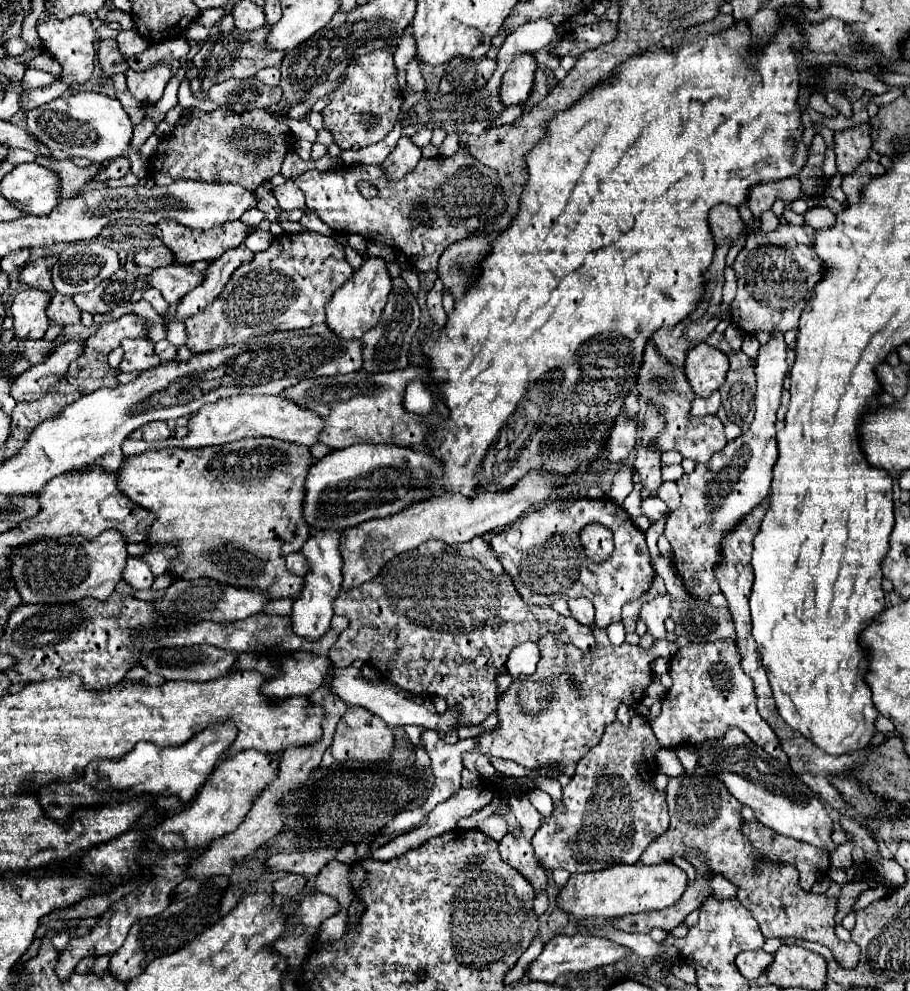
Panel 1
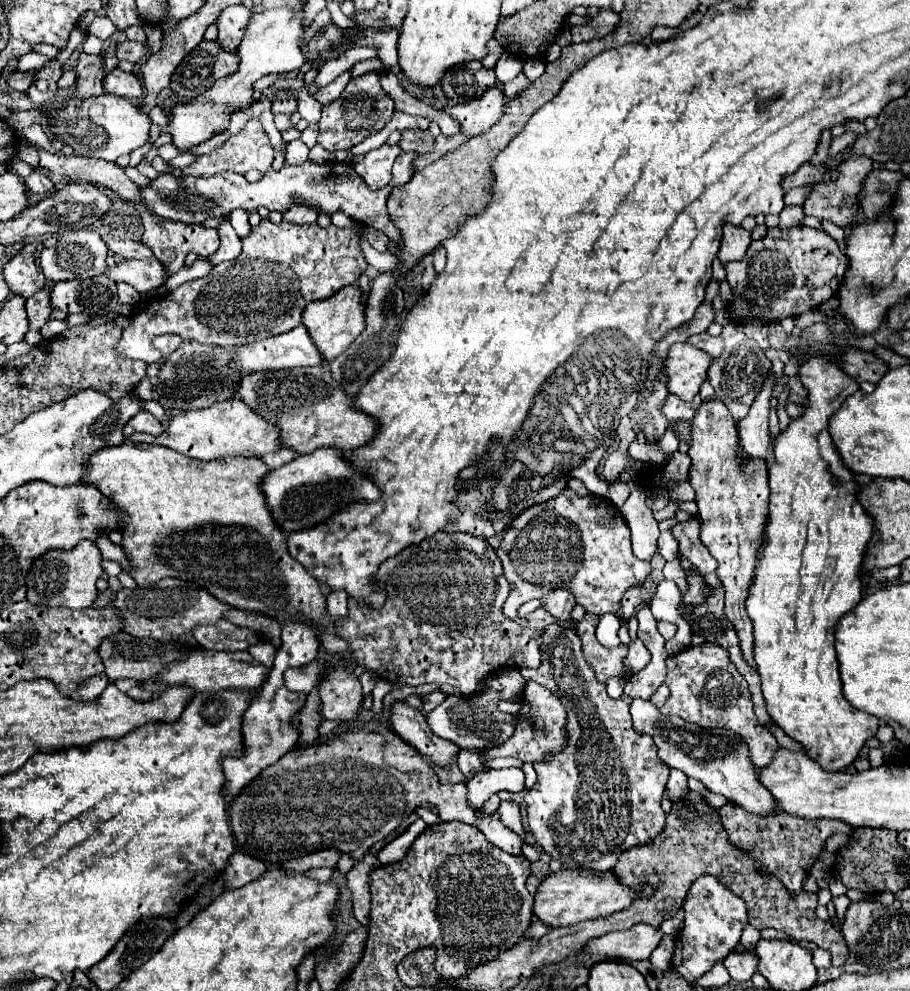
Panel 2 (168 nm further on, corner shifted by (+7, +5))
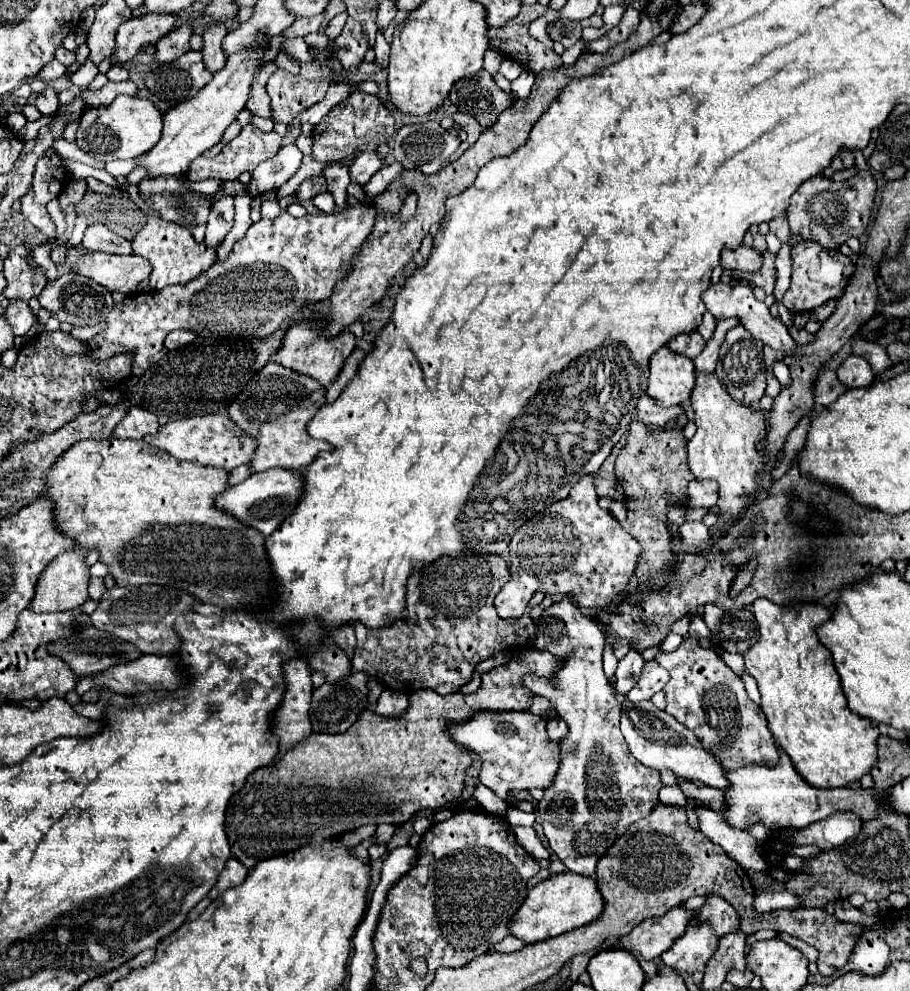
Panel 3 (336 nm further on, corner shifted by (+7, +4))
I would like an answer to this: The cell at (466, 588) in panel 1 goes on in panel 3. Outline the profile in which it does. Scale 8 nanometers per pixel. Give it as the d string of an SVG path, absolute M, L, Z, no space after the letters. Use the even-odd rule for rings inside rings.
M494 553L442 555L432 563L416 567L406 583L406 619L396 619L392 625L374 631L360 621L352 621L358 639L352 657L354 669L402 693L426 687L440 695L458 691L472 679L472 671L480 661L500 651L526 649L534 643L537 626L530 613L545 595L533 595L522 619L504 621L496 615L494 597L508 579L510 569L506 561Z

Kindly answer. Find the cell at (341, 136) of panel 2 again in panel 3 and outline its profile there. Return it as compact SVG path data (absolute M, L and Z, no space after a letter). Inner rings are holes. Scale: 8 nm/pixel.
M358 91L358 93L352 93L350 101L338 103L336 107L330 109L330 113L318 125L314 125L312 155L316 161L334 163L334 161L346 159L354 151L378 149L378 145L386 143L394 135L394 131L396 131L394 115L376 95L368 95L368 93ZM350 101L352 101L352 105L348 105Z

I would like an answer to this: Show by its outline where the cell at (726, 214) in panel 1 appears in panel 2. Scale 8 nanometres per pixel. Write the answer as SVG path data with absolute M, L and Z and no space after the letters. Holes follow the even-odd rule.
M726 224L724 236L722 236L722 246L720 246L720 252L718 252L720 262L726 264L726 262L732 262L732 260L742 260L746 256L750 242L752 242L750 232L746 232L740 226Z

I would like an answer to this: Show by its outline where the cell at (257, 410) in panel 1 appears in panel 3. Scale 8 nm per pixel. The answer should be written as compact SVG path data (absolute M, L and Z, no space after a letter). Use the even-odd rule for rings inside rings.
M214 413L214 415L202 415L202 417L196 415L190 419L170 421L164 427L160 427L160 433L146 435L144 441L158 449L166 449L166 453L176 457L178 461L192 461L192 463L224 467L224 469L234 469L238 465L250 463L254 449L258 449L258 443L254 441L254 437L246 437L246 433L242 433L238 425L234 425L234 421L226 417L226 413Z

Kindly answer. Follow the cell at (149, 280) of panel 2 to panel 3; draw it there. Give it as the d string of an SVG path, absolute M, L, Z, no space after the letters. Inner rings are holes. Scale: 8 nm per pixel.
M70 249L68 269L90 277L108 291L136 293L138 285L150 277L150 263L138 255L110 255L98 251Z

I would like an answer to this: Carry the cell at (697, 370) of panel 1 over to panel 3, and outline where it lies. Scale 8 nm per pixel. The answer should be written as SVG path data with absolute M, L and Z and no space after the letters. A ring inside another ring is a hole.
M666 345L650 359L648 395L662 407L680 405L690 399L696 381L694 361L670 351Z

